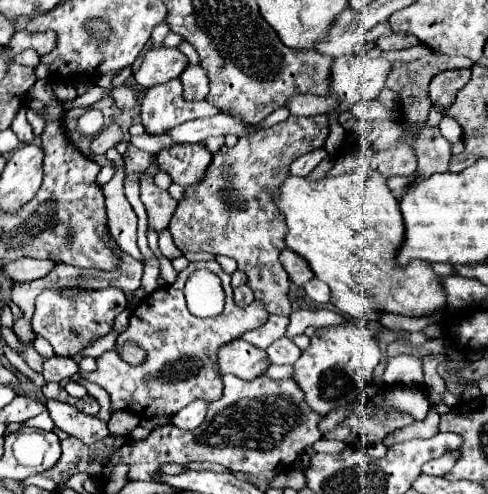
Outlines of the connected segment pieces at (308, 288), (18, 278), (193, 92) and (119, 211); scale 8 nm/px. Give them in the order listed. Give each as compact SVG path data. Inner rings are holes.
M317 278L309 280L303 290L307 292L307 296L313 300L313 302L321 302L321 304L329 304L331 300L331 294L329 294L329 286Z
M21 258L15 262L9 262L1 274L13 282L27 282L37 280L41 276L47 276L55 264L51 260L33 260L33 258Z
M187 64L185 72L179 76L183 84L183 96L185 100L205 100L205 94L209 92L209 80L205 68L201 64Z
M115 148L109 149L105 155L115 165L115 174L111 182L103 186L103 192L107 198L109 232L117 240L123 252L141 260L141 252L137 248L137 216L123 192L123 180L125 180L126 173L122 156Z

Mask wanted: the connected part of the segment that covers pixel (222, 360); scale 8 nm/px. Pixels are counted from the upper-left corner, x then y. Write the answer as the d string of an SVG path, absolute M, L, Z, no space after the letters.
M233 340L219 350L219 372L235 374L241 380L255 380L269 368L265 350L255 348L245 340Z

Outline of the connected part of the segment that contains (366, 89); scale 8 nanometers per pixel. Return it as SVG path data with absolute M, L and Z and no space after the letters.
M339 56L331 70L331 92L341 98L339 110L351 110L361 100L373 100L385 88L391 62L367 56Z

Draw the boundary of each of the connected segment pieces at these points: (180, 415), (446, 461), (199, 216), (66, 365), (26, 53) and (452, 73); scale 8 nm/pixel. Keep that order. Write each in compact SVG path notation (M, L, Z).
M195 400L193 404L185 406L181 412L177 412L171 422L177 426L177 428L185 428L185 430L195 430L203 418L205 418L205 412L207 412L207 406L209 402L205 400Z
M449 452L441 458L433 458L429 464L423 466L423 474L433 474L433 476L445 476L449 472L449 468L457 462L459 454L457 452Z
M327 114L323 116L309 116L309 118L297 118L289 116L285 122L275 124L271 128L263 128L261 132L255 132L251 136L239 138L239 142L233 148L223 146L217 154L213 154L213 162L207 170L207 176L201 184L187 188L185 198L179 202L171 222L169 232L173 236L173 242L179 250L203 250L211 254L223 254L233 258L239 264L239 270L243 270L249 276L247 286L255 292L255 298L265 304L265 310L269 314L289 316L291 314L291 302L287 298L289 292L289 276L285 268L279 262L281 250L285 244L285 222L281 216L281 210L277 208L273 196L277 188L285 182L285 176L289 176L289 166L299 156L323 148L325 140L329 136L329 120Z
M51 358L43 364L43 378L47 382L61 382L63 378L71 378L75 372L79 372L79 366L73 358Z
M23 50L21 54L15 56L15 62L23 64L23 66L33 66L35 68L41 62L41 58L39 58L39 54L35 50Z
M445 70L437 74L429 84L431 102L437 106L449 106L457 98L457 92L469 82L471 70Z

